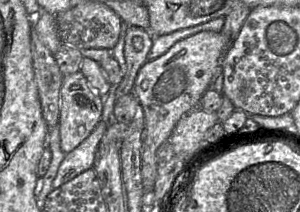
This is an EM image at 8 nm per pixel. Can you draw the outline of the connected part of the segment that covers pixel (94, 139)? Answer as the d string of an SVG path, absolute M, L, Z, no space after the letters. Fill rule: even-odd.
M100 120L92 133L65 155L52 182L52 190L59 188L82 172L93 168L95 155L106 129L107 124Z

